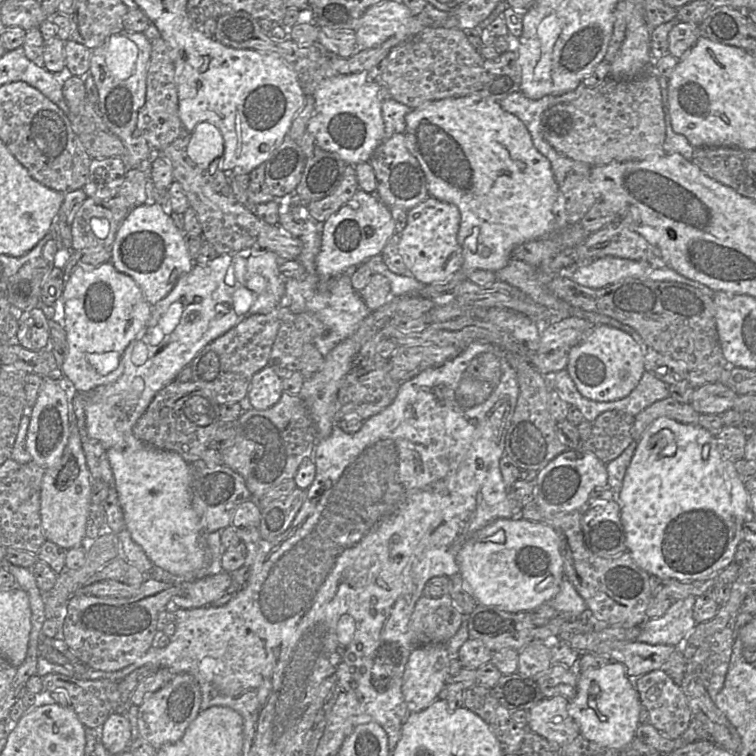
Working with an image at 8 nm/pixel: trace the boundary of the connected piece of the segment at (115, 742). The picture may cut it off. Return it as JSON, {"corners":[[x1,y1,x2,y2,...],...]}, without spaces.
{"corners":[[111,714,101,728,101,743,112,755,118,755,129,749,131,725,125,715]]}

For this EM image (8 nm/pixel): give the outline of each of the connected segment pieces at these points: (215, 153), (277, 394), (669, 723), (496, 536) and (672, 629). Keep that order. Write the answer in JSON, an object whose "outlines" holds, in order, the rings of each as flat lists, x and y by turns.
{"outlines":[[[208,122,198,123,190,134,187,154,200,168,208,169,209,165,224,153,224,140,218,128]],[[267,365,253,375,247,397,253,409,266,410,279,401,282,393,282,379]],[[662,669,638,677,634,685,649,713,649,723,667,738,682,736,693,715,680,686]],[[524,518,496,519,476,531,457,554,462,578,478,604,509,612,529,612,550,602,564,578,560,538,550,526]],[[697,597,676,600,658,618,646,619,636,641,650,645,672,645,680,647,688,634,696,626,693,606]]]}

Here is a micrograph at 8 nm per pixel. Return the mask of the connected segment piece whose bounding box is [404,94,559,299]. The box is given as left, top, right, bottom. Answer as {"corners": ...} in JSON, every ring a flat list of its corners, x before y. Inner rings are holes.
{"corners":[[470,94,426,102,406,115,404,133,406,147,418,159,425,174,429,195,456,205,461,214,458,243,462,247,463,264,447,280,425,285,419,292,421,297,433,299,452,293,474,270,502,269,512,259,512,250,517,245,540,239,553,230,559,185,550,161,535,148,525,124,503,110,499,101],[517,161,525,163,525,169,521,170]]}

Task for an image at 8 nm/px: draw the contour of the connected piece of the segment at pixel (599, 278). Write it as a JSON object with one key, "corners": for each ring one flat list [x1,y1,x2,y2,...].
{"corners":[[605,256,587,265,579,265,571,275,575,283,600,289,625,278,646,279,652,281,670,281,689,284,688,278,669,267,654,268,645,262]]}

